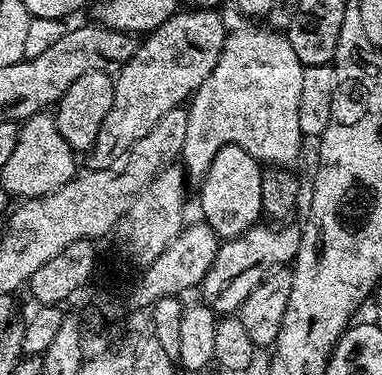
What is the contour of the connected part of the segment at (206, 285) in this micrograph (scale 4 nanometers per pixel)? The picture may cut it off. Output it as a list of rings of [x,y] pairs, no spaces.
[[[258,225],[247,229],[235,239],[226,239],[218,246],[215,261],[203,277],[199,288],[200,298],[217,313],[233,313],[247,301],[251,289],[259,285],[270,271],[276,271],[292,264],[299,253],[300,230],[295,226],[282,231],[272,231]]]

